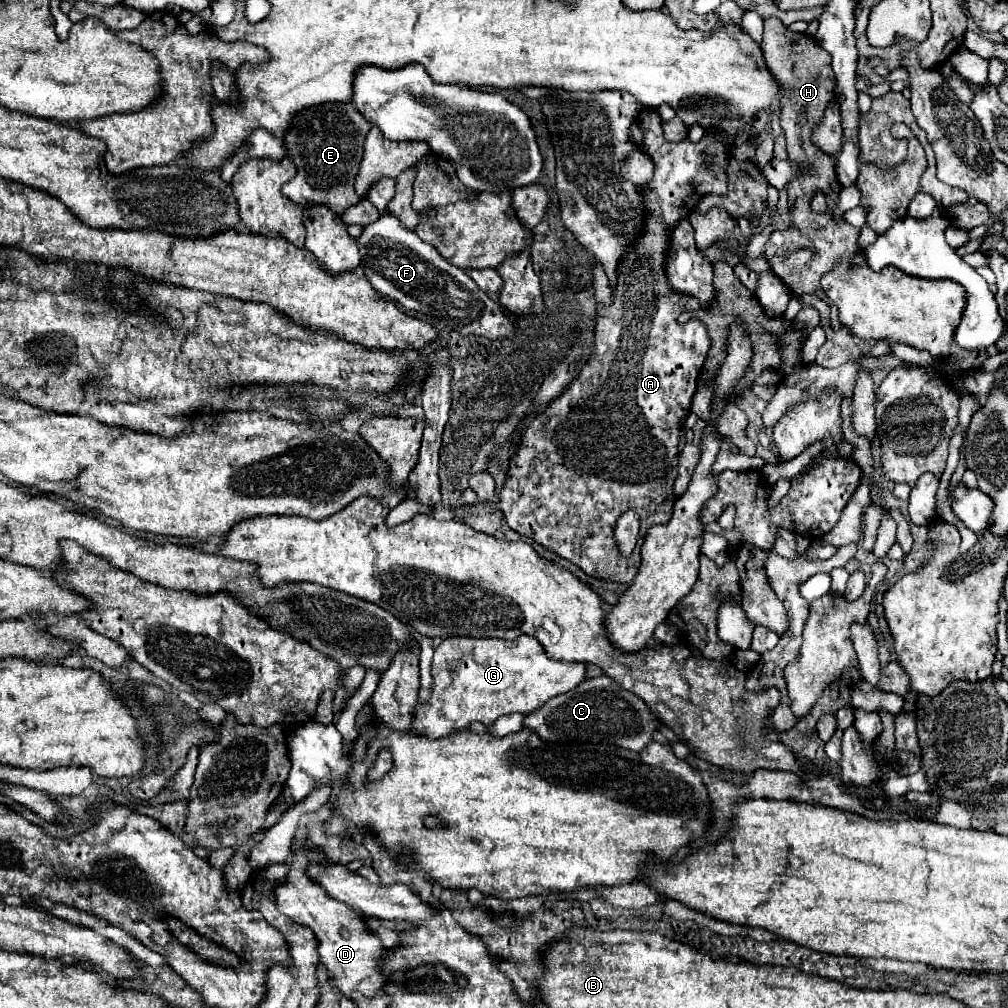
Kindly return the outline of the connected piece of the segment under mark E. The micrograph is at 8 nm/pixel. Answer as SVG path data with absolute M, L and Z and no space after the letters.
M350 101L322 103L296 113L284 133L284 147L294 161L298 175L290 181L290 185L282 187L282 193L294 203L322 203L336 215L344 215L348 207L362 201L354 189L354 181L362 163L368 131L368 121Z

